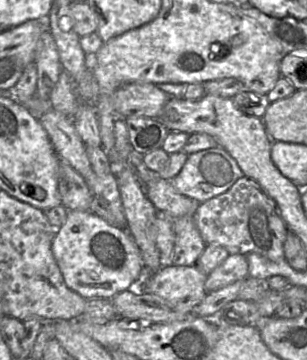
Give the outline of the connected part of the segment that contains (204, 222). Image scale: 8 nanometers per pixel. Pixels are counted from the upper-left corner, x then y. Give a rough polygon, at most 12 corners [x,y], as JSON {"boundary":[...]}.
{"boundary":[[253,179],[201,203],[206,245],[285,259],[288,229]]}

